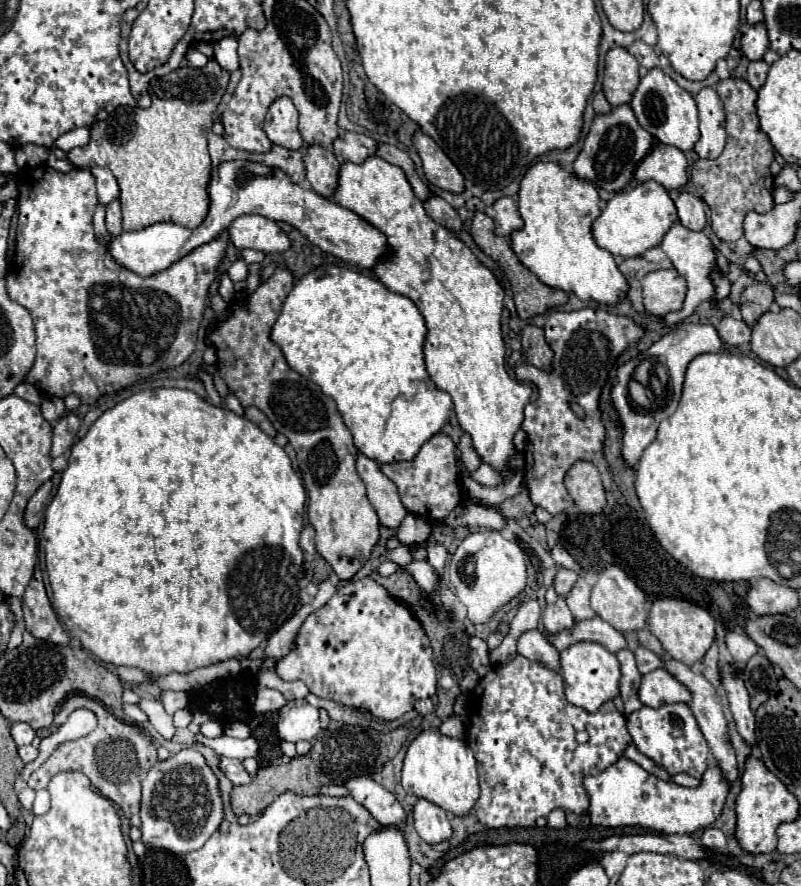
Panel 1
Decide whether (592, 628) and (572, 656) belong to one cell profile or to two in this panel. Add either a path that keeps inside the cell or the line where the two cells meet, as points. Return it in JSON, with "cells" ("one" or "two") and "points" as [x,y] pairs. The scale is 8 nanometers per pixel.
{"cells":"two","points":[[560,652],[575,643],[586,641],[600,643],[611,653],[616,654]]}

